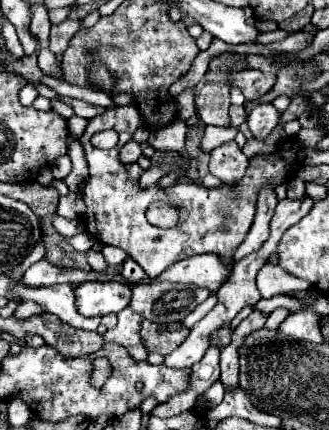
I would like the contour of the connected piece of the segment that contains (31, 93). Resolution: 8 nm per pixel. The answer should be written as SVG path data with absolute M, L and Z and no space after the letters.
M27 84L21 92L19 92L19 102L23 104L23 106L31 106L33 104L33 100L39 96L39 92L37 92L37 88L33 86L33 84Z

